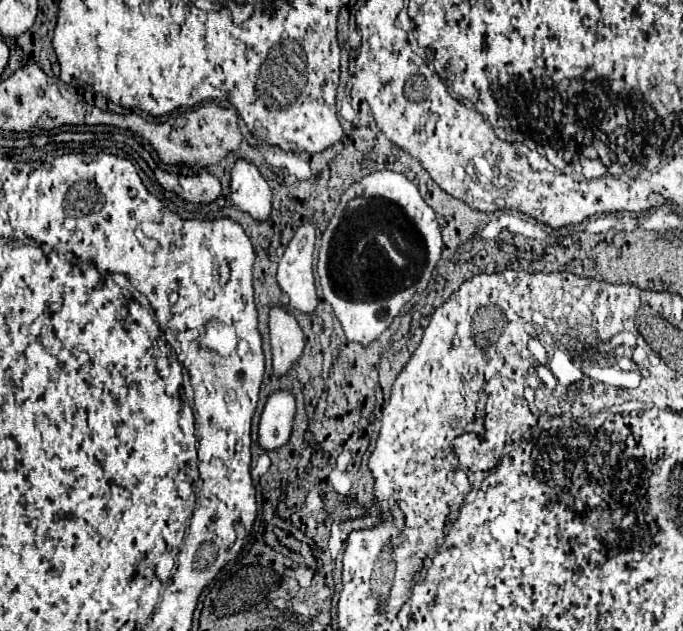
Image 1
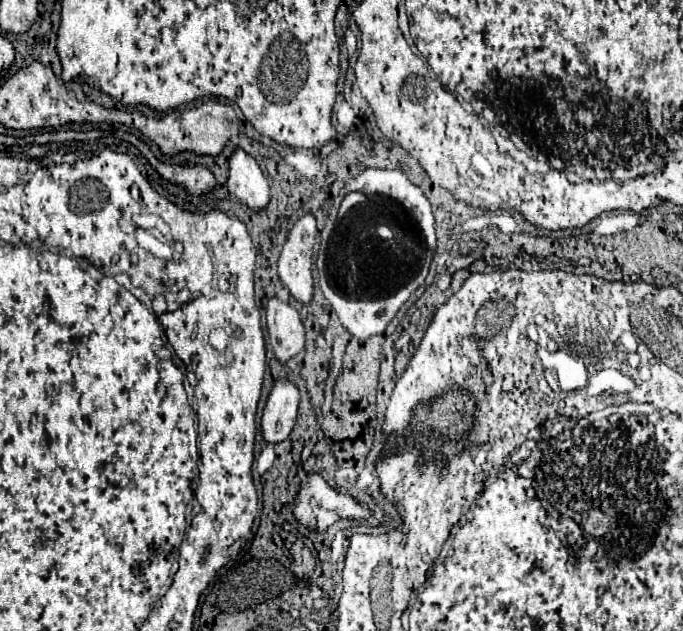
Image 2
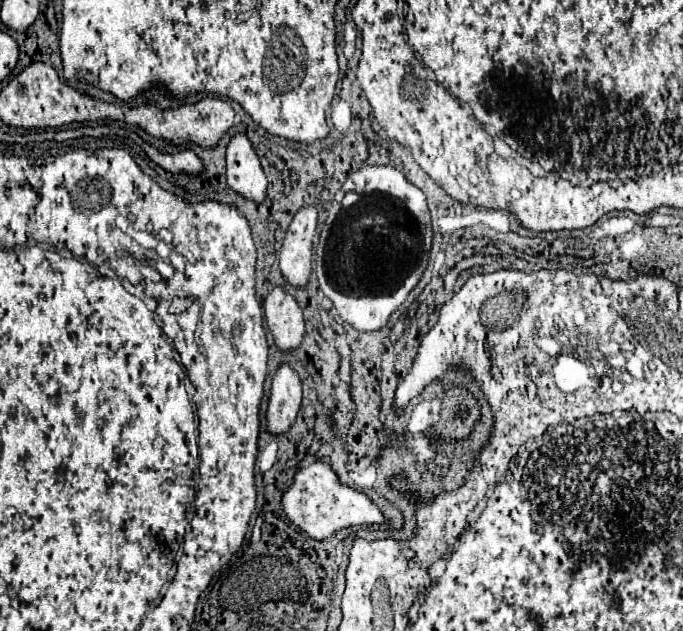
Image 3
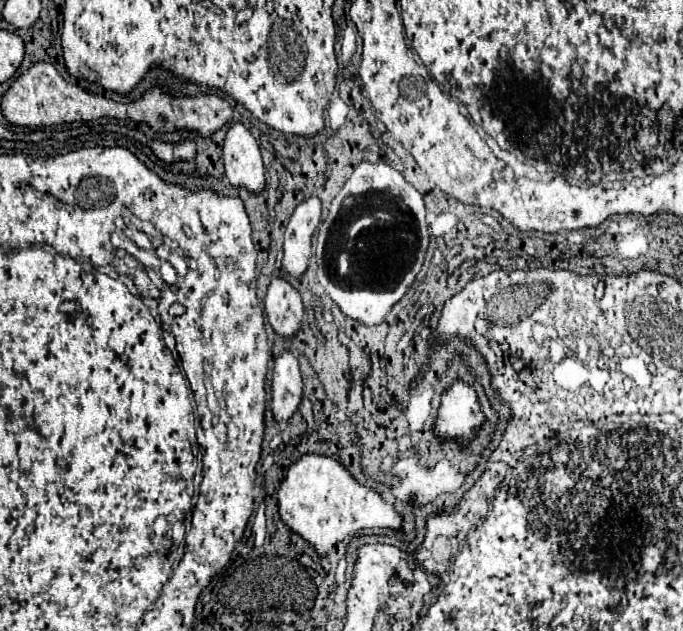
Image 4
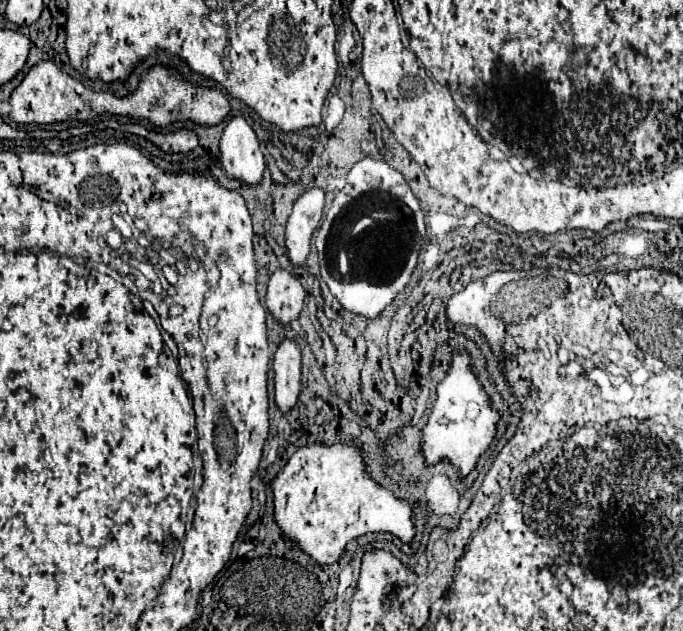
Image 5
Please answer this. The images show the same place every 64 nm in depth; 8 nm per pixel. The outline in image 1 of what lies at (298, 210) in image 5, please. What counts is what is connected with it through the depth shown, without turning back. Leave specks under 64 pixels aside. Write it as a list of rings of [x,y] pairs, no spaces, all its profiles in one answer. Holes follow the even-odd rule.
[[[304,222],[292,236],[278,264],[278,284],[290,296],[290,306],[300,312],[314,312],[318,304],[314,286],[314,240],[316,226]]]

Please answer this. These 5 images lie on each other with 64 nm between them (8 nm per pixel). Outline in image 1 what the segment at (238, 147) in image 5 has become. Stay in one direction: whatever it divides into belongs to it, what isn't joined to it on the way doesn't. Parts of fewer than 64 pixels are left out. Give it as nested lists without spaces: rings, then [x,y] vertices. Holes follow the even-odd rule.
[[[238,158],[232,168],[230,198],[234,206],[248,212],[252,218],[268,220],[272,190],[264,180],[264,176],[260,174],[260,170],[244,158]]]

